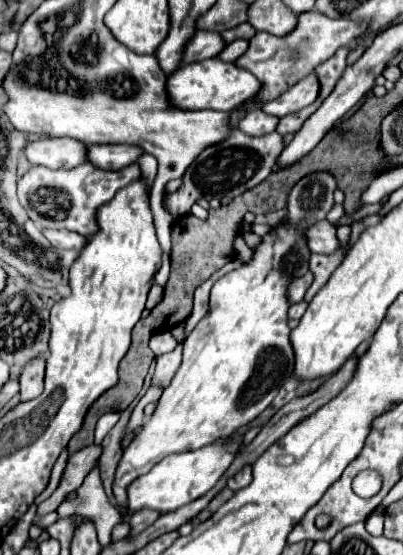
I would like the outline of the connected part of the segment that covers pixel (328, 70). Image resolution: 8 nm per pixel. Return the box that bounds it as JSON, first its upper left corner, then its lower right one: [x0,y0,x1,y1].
[315,48,349,100]

